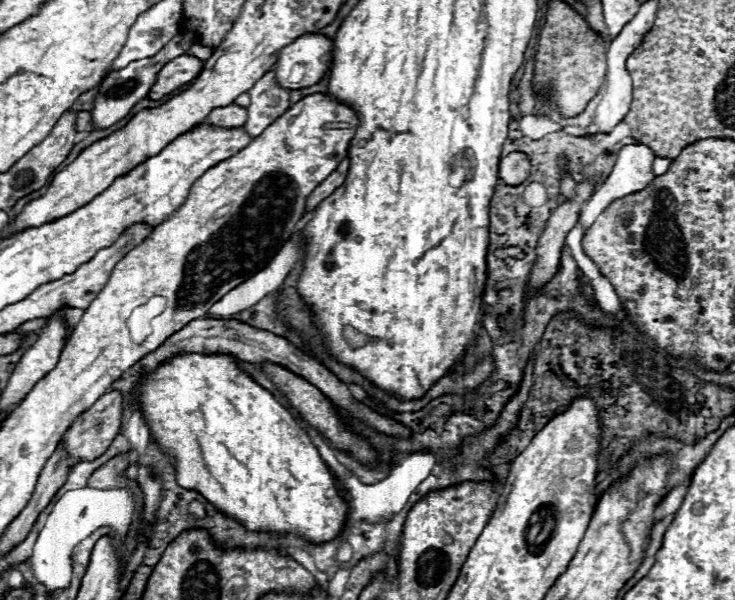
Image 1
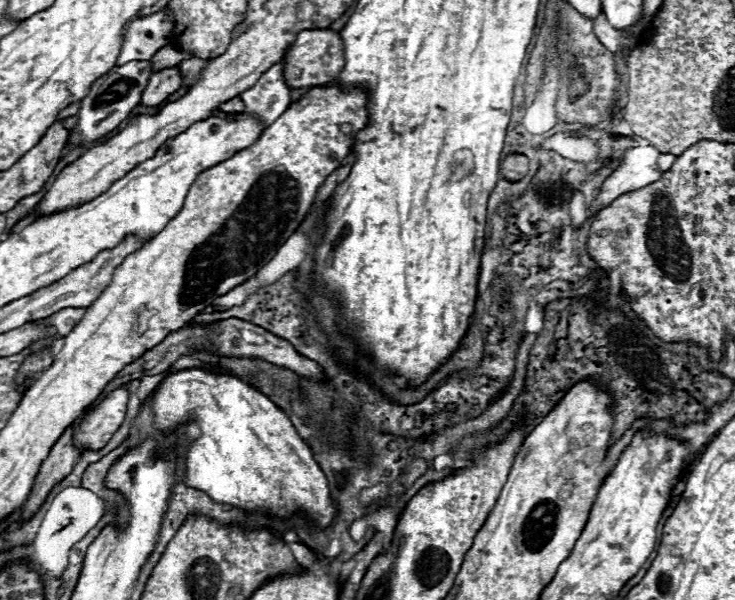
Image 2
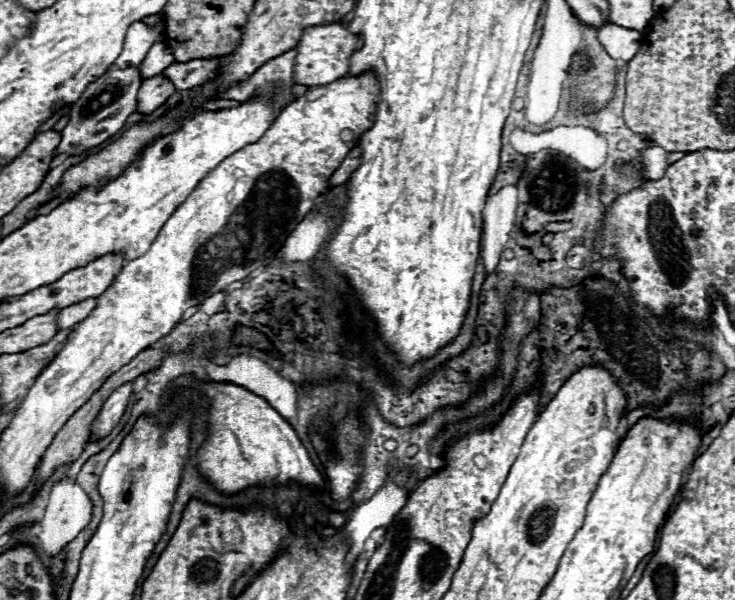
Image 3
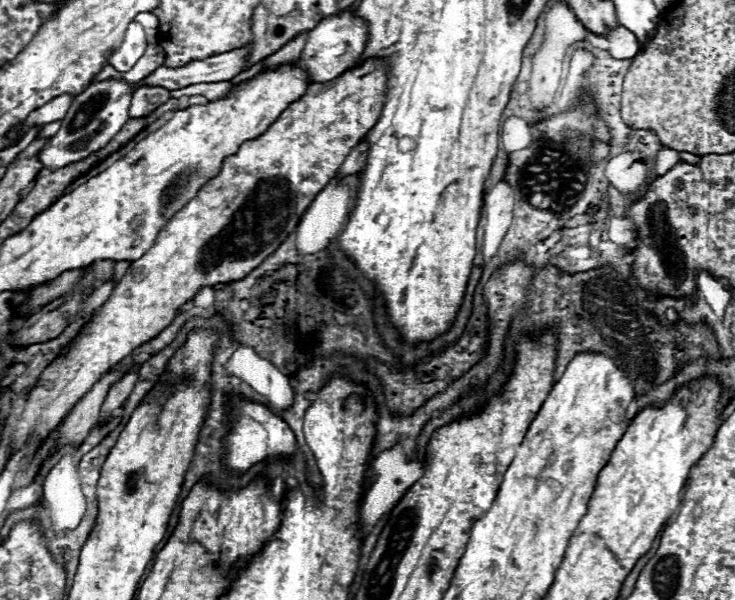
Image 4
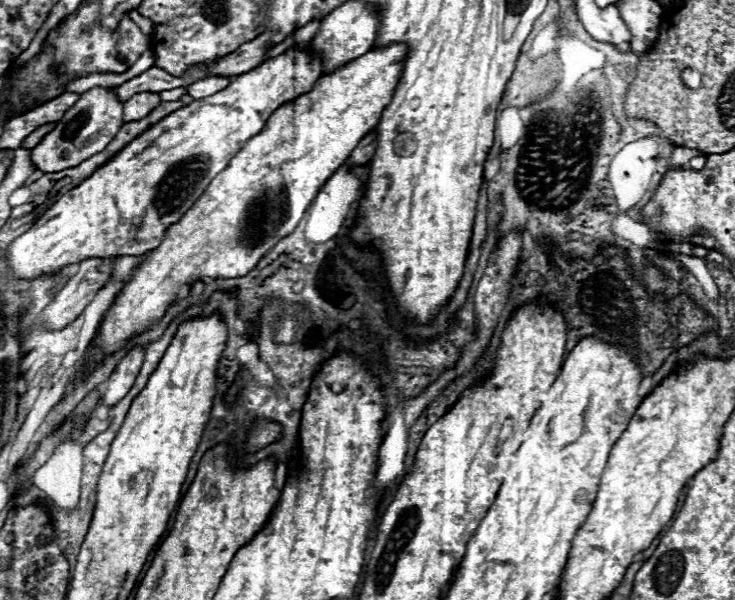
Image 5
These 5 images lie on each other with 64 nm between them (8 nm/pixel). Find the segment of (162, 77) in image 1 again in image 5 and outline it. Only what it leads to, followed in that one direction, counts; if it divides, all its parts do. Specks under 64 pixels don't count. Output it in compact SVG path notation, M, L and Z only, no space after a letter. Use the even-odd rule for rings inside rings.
M138 92L138 94L134 94L126 102L126 112L124 112L126 122L134 122L134 120L148 116L160 102L162 102L160 92Z

